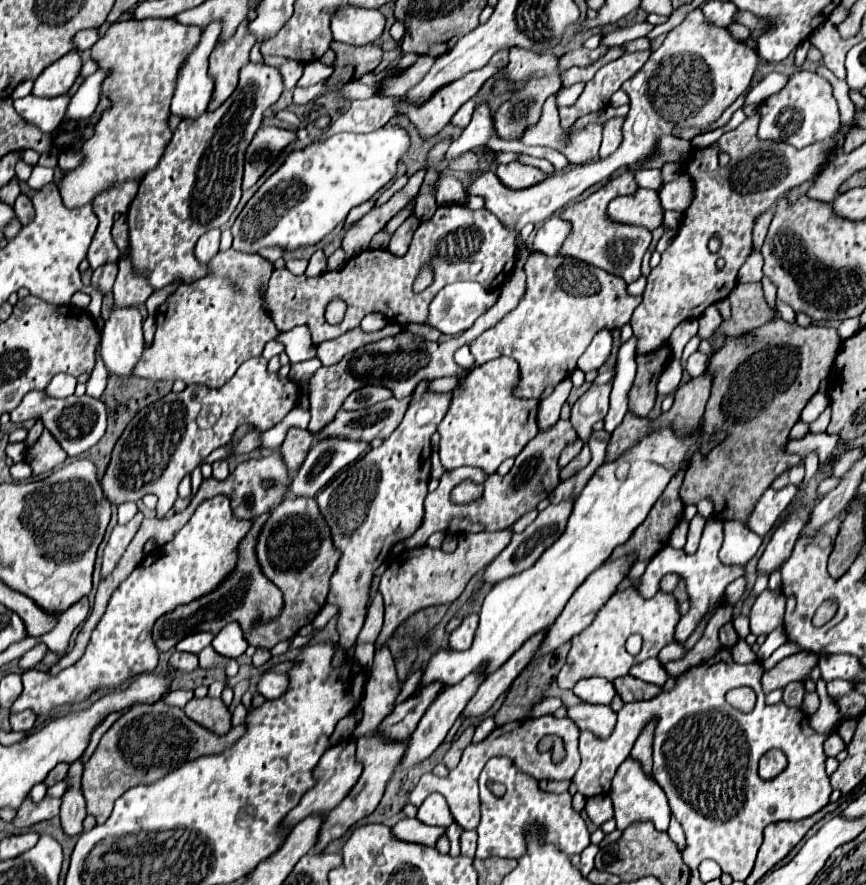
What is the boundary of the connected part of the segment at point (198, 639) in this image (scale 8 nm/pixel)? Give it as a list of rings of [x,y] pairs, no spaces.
[[[194,633],[194,635],[186,637],[186,639],[182,639],[176,645],[176,649],[178,651],[188,651],[188,653],[200,653],[204,647],[208,647],[212,643],[212,639],[214,639],[212,633]]]

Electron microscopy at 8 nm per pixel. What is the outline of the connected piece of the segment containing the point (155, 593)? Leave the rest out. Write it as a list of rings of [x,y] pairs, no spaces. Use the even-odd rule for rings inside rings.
[[[214,495],[202,501],[190,521],[164,547],[156,547],[144,561],[114,589],[106,613],[92,631],[84,655],[68,669],[50,677],[42,671],[28,669],[22,673],[24,691],[10,707],[10,713],[26,709],[36,715],[50,713],[56,705],[78,705],[96,689],[118,689],[130,677],[144,671],[154,671],[158,665],[158,649],[150,639],[154,621],[172,611],[176,605],[190,603],[214,591],[236,565],[236,547],[248,533],[252,521],[236,519],[226,495]]]

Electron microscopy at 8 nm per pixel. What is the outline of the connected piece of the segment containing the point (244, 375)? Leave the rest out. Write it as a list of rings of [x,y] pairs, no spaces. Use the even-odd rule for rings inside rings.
[[[254,357],[244,361],[238,367],[236,375],[222,387],[210,389],[202,385],[188,385],[184,393],[168,393],[156,403],[150,403],[128,423],[124,433],[114,445],[110,463],[102,477],[102,489],[106,499],[114,505],[122,505],[126,501],[140,501],[144,495],[154,493],[158,497],[156,517],[164,517],[166,511],[174,505],[178,497],[178,483],[182,477],[190,475],[200,463],[220,445],[228,443],[242,423],[254,423],[256,431],[246,435],[236,453],[248,453],[258,447],[258,433],[270,429],[278,421],[286,417],[286,413],[296,407],[300,399],[298,383],[286,379],[278,379],[278,375],[270,375],[266,371],[266,359]],[[206,405],[220,405],[222,413],[218,421],[202,429],[198,425],[198,415]]]

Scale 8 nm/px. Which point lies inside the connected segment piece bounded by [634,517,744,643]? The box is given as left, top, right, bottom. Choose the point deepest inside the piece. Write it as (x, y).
(706, 578)

